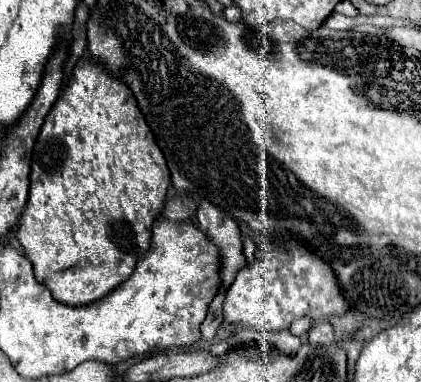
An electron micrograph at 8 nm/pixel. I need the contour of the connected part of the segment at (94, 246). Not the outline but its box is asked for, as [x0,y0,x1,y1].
[16,58,170,306]

